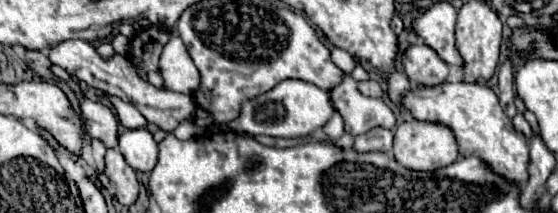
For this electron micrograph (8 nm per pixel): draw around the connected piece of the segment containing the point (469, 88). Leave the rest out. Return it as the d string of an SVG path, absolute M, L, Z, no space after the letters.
M442 82L438 86L416 86L402 96L402 106L416 120L450 126L462 156L478 156L480 160L488 162L500 176L514 180L516 184L526 182L528 140L512 126L512 120L502 112L494 90L488 86L476 82Z

